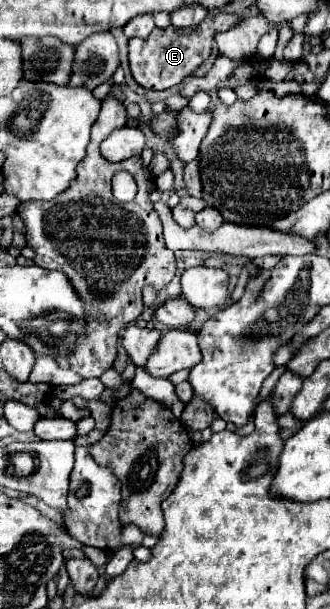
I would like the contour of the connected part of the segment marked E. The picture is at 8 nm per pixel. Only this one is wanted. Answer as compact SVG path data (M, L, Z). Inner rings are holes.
M175 27L153 29L147 39L139 39L139 37L129 39L131 75L145 89L169 89L173 85L181 83L187 75L191 75L209 57L209 53L211 53L211 41L207 37L199 37L199 33L195 29L175 29Z

